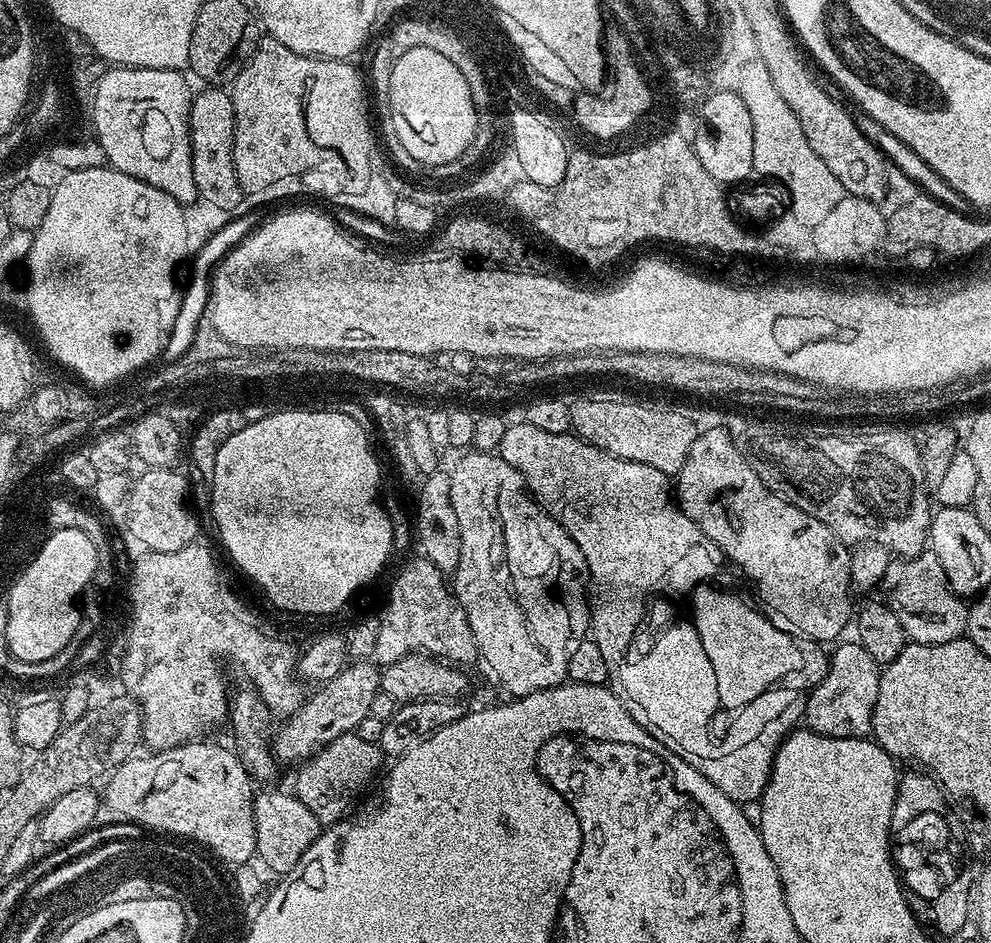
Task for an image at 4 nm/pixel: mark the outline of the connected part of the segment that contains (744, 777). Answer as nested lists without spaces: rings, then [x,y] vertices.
[[[799,698],[782,711],[782,714],[767,722],[759,735],[751,739],[746,746],[734,748],[732,752],[724,752],[719,754],[720,756],[708,756],[705,760],[697,759],[696,769],[706,778],[710,778],[710,782],[714,782],[714,786],[718,786],[718,790],[722,790],[722,794],[726,794],[726,798],[730,798],[735,804],[742,805],[751,800],[759,801],[768,785],[768,776],[772,772],[776,749],[780,747],[785,736],[801,723],[803,715],[804,700]]]

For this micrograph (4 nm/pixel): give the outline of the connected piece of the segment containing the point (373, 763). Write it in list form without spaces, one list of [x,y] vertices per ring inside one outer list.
[[[354,734],[339,736],[317,756],[299,765],[295,795],[311,810],[314,818],[320,820],[321,825],[336,824],[349,815],[348,807],[351,806],[352,799],[375,778],[380,763],[385,763],[385,760],[379,744],[362,742],[362,738]]]

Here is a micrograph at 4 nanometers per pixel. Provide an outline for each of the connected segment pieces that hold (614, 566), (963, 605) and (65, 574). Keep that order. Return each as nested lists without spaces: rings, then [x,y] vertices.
[[[512,422],[508,424],[506,434],[502,434],[498,455],[506,462],[510,462],[510,466],[514,466],[514,470],[524,479],[524,487],[530,493],[532,499],[568,531],[569,538],[582,550],[582,554],[588,563],[588,579],[590,581],[590,638],[596,643],[598,650],[602,650],[602,658],[606,658],[608,665],[617,666],[626,658],[627,652],[624,651],[631,646],[632,639],[635,638],[640,624],[642,628],[645,623],[646,603],[644,604],[644,599],[647,598],[648,591],[653,591],[657,587],[663,572],[672,562],[677,561],[679,556],[684,554],[688,548],[701,543],[700,528],[694,522],[690,522],[690,518],[686,518],[686,514],[680,509],[679,503],[670,491],[670,477],[662,474],[662,470],[654,470],[654,466],[646,466],[642,462],[630,462],[626,458],[614,458],[614,454],[606,454],[602,450],[598,450],[575,434],[568,432],[546,434],[546,430],[538,430],[536,427],[523,422],[517,422],[517,424]]]
[[[924,549],[916,556],[889,559],[880,587],[883,599],[898,615],[905,635],[915,644],[941,645],[963,639],[968,631],[969,605],[949,586],[937,555]]]
[[[62,529],[58,530],[49,537],[42,545],[40,545],[38,551],[27,561],[27,567],[19,573],[13,579],[12,586],[8,591],[8,621],[6,622],[6,638],[8,639],[8,648],[12,652],[13,656],[17,660],[21,660],[24,663],[38,663],[42,662],[43,659],[48,659],[52,655],[58,654],[68,642],[70,642],[73,635],[81,631],[80,627],[80,608],[76,605],[76,599],[83,594],[84,589],[89,587],[88,581],[88,571],[90,570],[90,563],[95,558],[94,553],[90,551],[90,546],[88,544],[88,539],[83,536],[81,530],[78,529]]]

